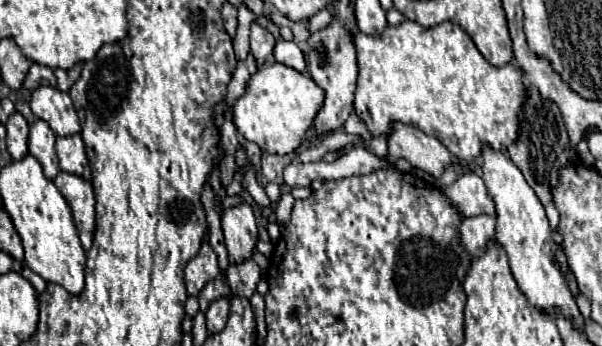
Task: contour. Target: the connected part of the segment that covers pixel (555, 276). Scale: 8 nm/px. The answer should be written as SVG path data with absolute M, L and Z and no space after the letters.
M483 145L479 167L483 171L481 179L487 187L489 197L495 203L495 219L497 219L497 241L503 245L509 257L509 265L513 271L515 281L519 283L519 289L525 293L525 297L539 309L555 313L559 307L563 315L575 321L575 327L583 327L583 317L571 297L571 291L567 287L567 281L563 273L559 271L559 265L555 263L553 251L551 251L551 229L543 211L543 205L539 203L537 195L531 191L527 181L523 179L521 171L507 159L503 151L495 151L489 145Z

